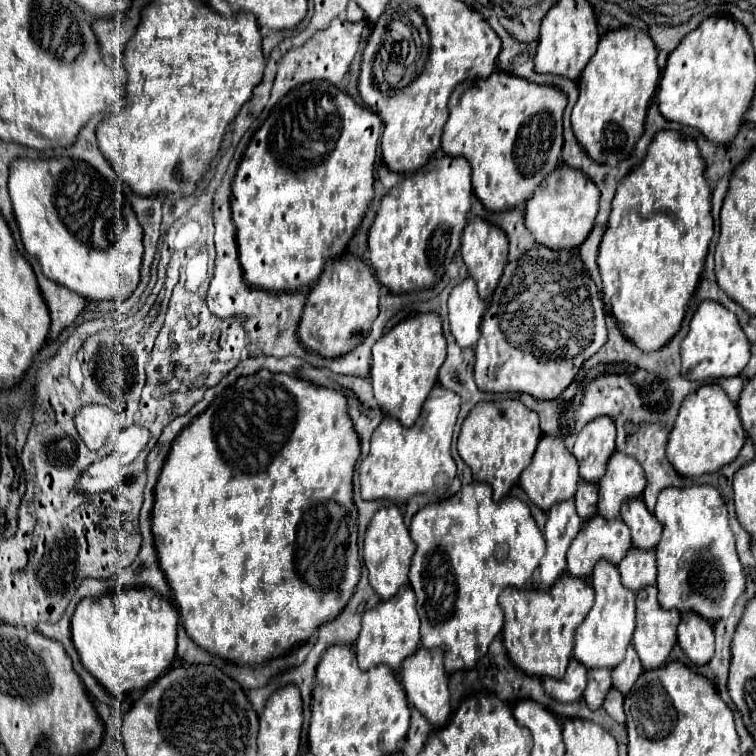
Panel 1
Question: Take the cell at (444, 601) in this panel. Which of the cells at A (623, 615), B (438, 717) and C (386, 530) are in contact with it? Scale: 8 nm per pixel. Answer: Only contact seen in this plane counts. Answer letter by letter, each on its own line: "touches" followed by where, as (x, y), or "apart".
A: apart
B: touches (439, 650)
C: touches (413, 553)

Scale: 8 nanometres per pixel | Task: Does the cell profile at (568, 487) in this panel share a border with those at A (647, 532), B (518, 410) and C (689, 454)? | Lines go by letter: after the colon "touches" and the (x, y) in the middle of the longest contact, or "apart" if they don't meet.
A: apart
B: touches (531, 461)
C: apart

